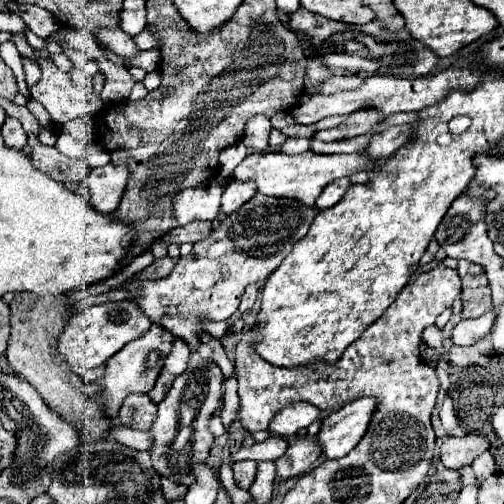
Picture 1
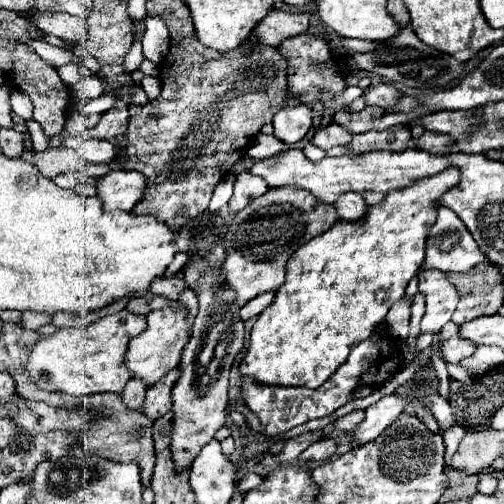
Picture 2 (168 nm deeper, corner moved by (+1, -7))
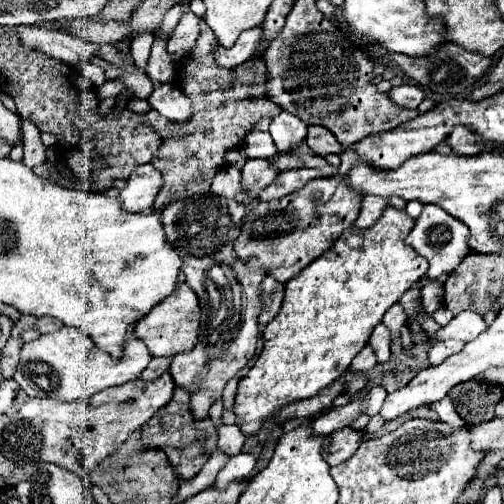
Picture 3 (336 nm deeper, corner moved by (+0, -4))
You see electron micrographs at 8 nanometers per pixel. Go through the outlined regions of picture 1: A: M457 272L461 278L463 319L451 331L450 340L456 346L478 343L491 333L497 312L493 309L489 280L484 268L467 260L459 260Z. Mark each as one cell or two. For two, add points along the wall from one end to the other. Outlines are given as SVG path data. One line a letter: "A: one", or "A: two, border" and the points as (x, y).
A: two, border (491, 310), (477, 317), (463, 319)

